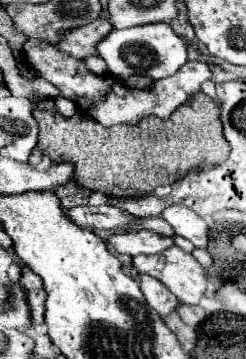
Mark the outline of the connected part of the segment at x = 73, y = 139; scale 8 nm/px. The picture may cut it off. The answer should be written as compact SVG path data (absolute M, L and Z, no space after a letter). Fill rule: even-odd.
M204 92L176 108L168 120L148 116L140 124L118 124L112 128L104 128L86 114L64 118L56 110L54 98L30 96L30 100L36 100L32 116L40 128L40 152L50 156L52 162L74 162L76 182L106 196L132 198L150 194L156 186L168 186L208 164L220 164L230 154L220 120L220 104ZM132 188L138 188L138 194Z

